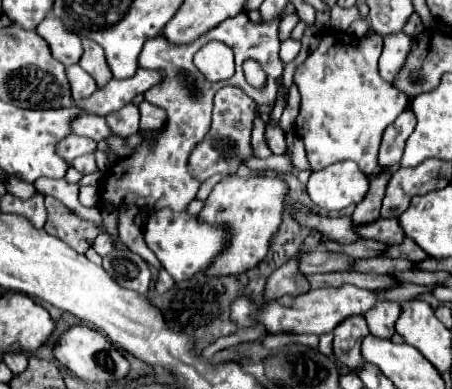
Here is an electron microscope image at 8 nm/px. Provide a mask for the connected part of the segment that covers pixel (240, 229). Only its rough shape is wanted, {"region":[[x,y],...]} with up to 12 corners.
{"region":[[283,175],[223,177],[199,217],[233,239],[209,275],[253,269],[279,233]]}

